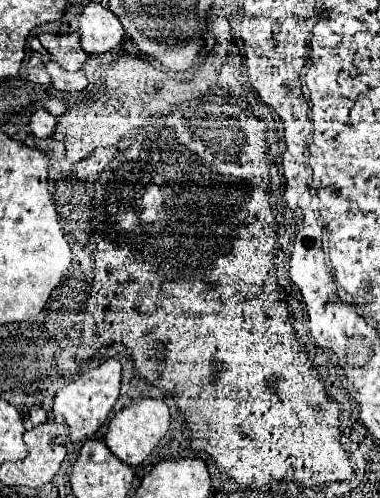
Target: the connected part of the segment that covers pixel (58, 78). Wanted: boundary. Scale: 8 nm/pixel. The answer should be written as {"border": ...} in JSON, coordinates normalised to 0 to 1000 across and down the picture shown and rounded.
{"border":[[[126,124],[126,129],[121,129],[121,141],[126,141],[126,149],[132,149],[132,157],[137,157],[137,173],[142,173],[147,181],[211,185],[211,181],[221,181],[226,169],[232,169],[216,141],[205,141],[205,145],[174,145],[174,141],[163,141],[147,124]]]}

